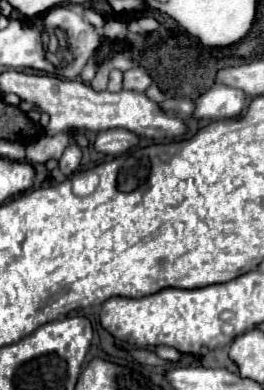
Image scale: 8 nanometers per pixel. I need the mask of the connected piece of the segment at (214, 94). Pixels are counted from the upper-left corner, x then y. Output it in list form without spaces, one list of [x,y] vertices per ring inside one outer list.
[[[218,84],[208,88],[194,100],[194,114],[192,118],[200,120],[224,120],[236,118],[244,108],[244,94],[242,90],[234,90],[226,84]]]

